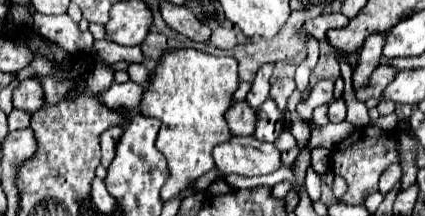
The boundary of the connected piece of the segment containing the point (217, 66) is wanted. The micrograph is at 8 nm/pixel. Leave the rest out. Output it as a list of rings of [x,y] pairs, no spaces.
[[[193,48],[165,50],[153,76],[143,88],[139,112],[161,120],[157,150],[165,154],[171,178],[161,188],[161,198],[169,200],[193,184],[201,174],[213,168],[211,150],[215,144],[231,138],[225,112],[237,90],[237,60],[233,56],[211,56]]]

